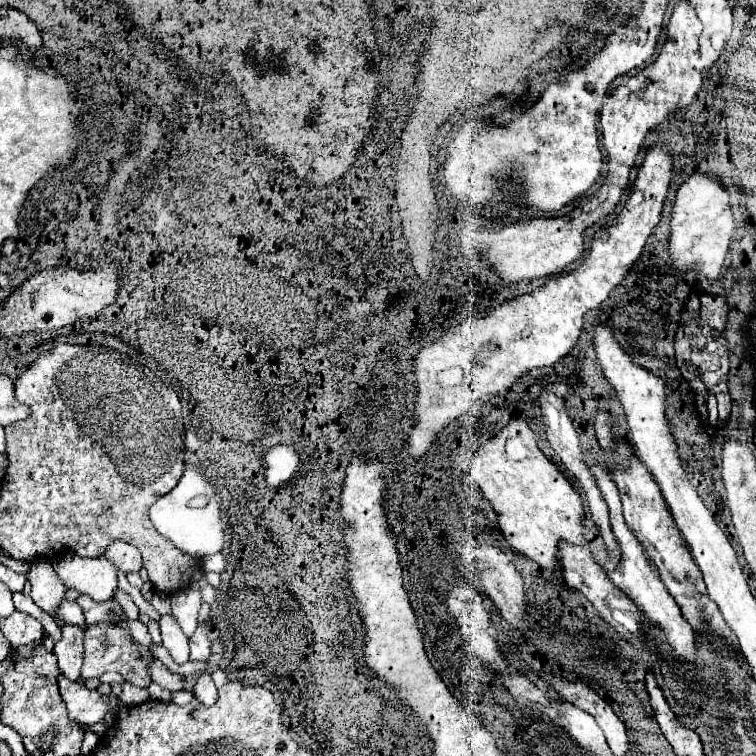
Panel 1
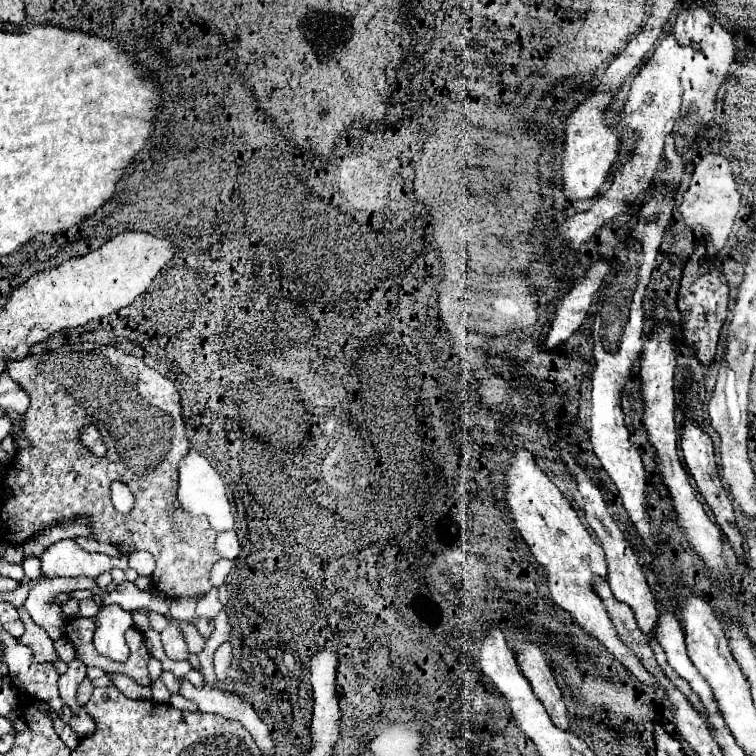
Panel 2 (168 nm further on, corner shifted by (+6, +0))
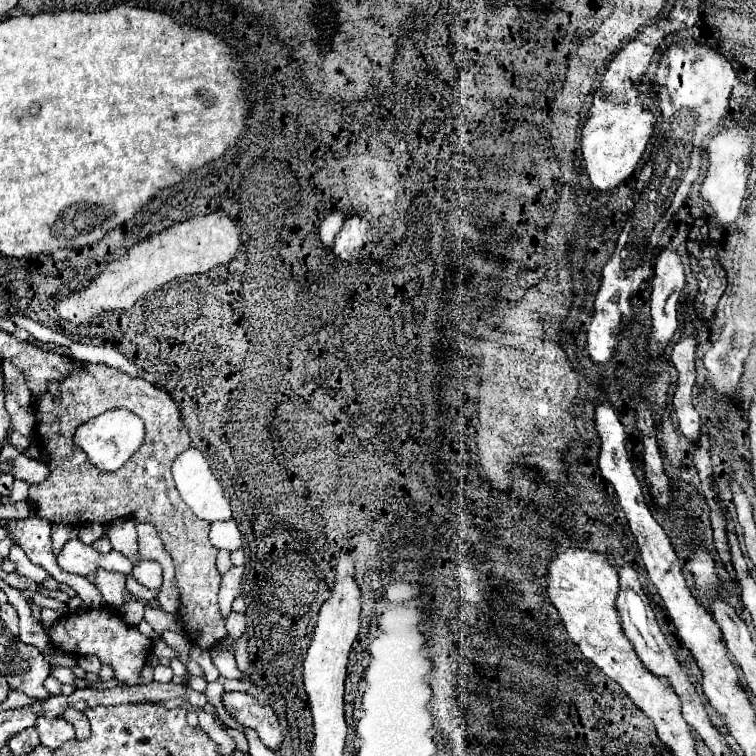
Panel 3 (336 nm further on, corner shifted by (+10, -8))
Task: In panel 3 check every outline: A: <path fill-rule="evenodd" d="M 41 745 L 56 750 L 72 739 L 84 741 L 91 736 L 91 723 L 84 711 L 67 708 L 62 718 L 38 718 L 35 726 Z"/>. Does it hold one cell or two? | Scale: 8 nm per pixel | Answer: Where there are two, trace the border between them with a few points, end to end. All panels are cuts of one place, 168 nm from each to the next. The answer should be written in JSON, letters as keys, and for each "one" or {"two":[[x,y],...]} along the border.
{"A":{"two":[[63,716],[74,729],[75,738]]}}

